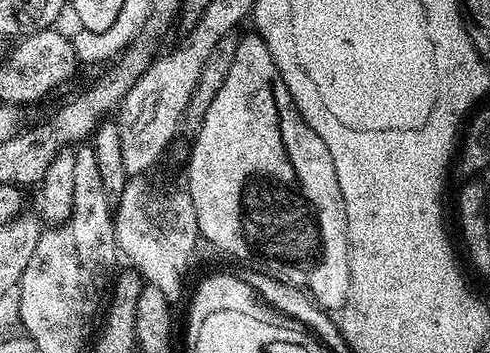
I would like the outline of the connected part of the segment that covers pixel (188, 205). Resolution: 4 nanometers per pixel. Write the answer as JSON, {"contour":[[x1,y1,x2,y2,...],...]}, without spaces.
{"contour":[[146,177,131,178,123,189,119,203,114,207,113,226,117,250,134,265,137,274,147,283,162,292,169,304,177,304,182,295,184,279,192,263,197,243,200,243,200,228,194,201,187,188,176,187,175,180,157,180]]}

